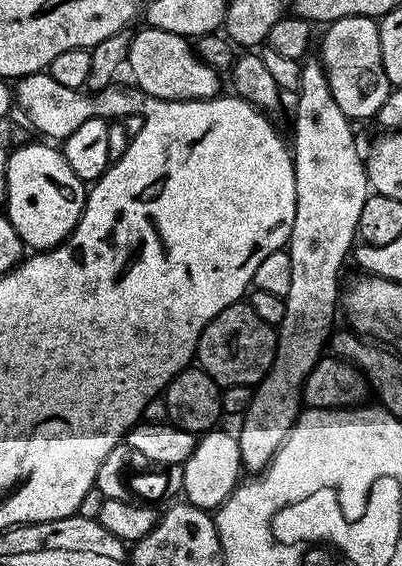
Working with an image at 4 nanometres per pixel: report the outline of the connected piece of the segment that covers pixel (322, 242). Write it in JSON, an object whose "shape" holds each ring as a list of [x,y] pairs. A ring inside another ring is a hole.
{"shape":[[[309,57],[301,63],[301,76],[295,95],[298,99],[297,108],[293,111],[293,139],[291,135],[295,169],[295,225],[291,225],[291,237],[287,244],[291,257],[291,289],[287,289],[284,297],[283,321],[275,331],[277,355],[269,372],[253,387],[253,400],[240,420],[241,431],[236,432],[241,465],[249,473],[265,470],[297,424],[297,417],[303,410],[305,380],[326,354],[335,331],[333,322],[337,319],[337,307],[339,311],[337,282],[341,279],[341,266],[345,259],[347,263],[354,250],[359,217],[363,214],[363,205],[367,205],[367,197],[371,193],[363,151],[357,148],[358,136],[354,134],[353,124],[343,113],[343,109],[335,105],[335,97],[331,97],[331,85],[327,81],[327,73],[320,58]]]}

